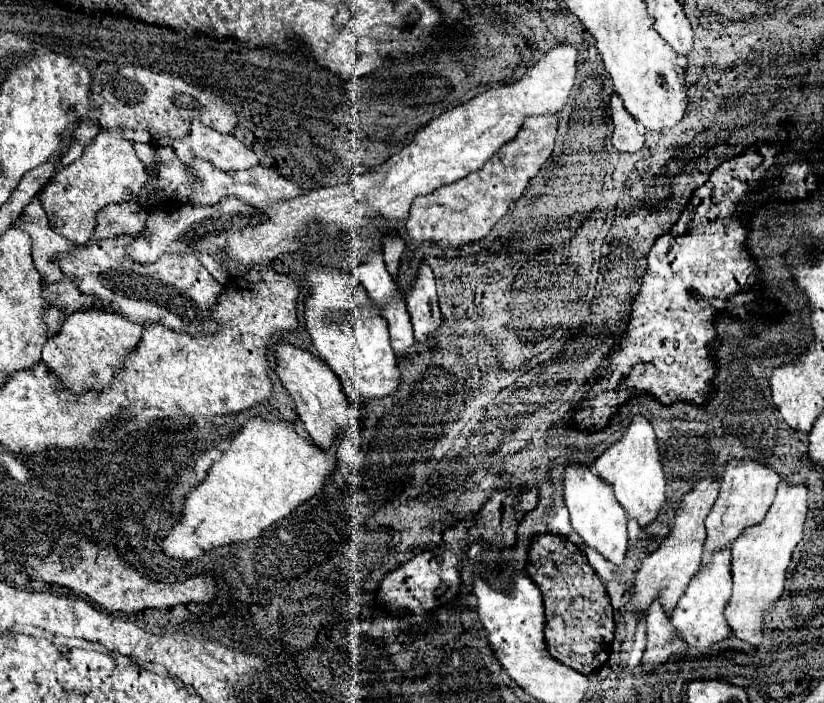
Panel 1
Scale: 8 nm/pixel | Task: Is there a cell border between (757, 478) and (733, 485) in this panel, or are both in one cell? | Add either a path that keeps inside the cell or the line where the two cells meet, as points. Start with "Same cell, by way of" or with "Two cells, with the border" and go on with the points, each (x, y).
Same cell, by way of (745, 489)

